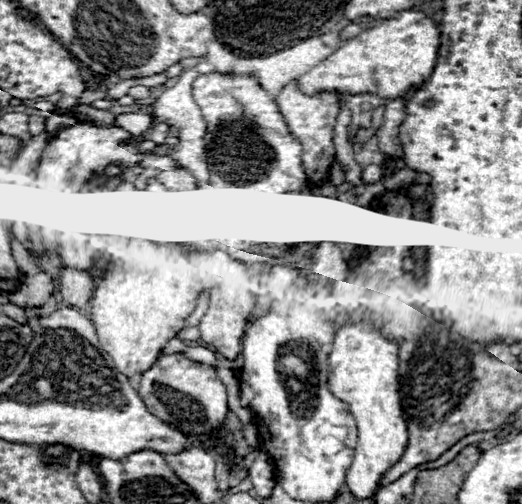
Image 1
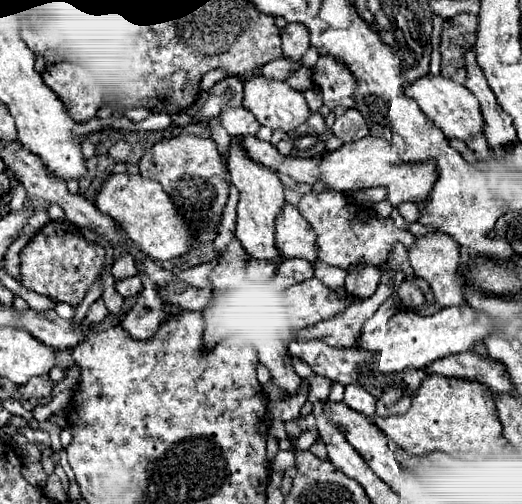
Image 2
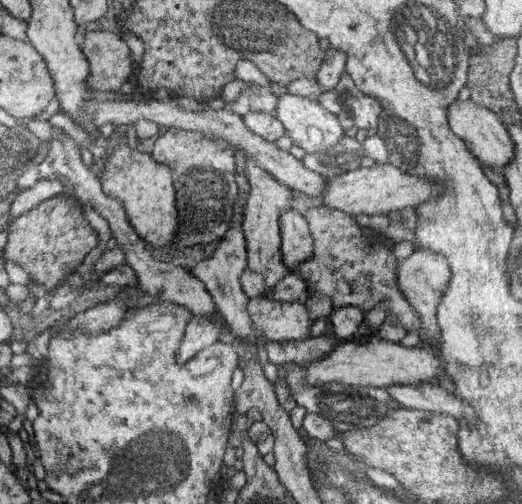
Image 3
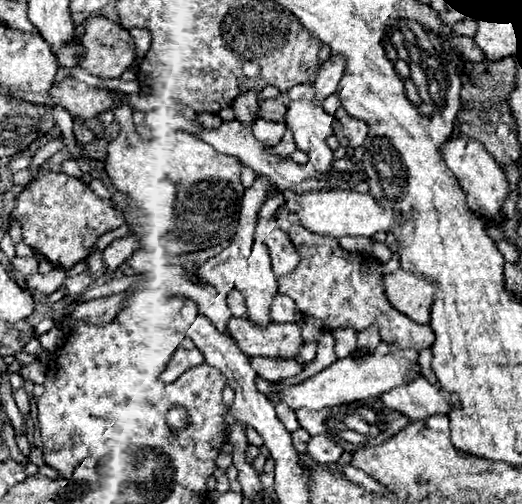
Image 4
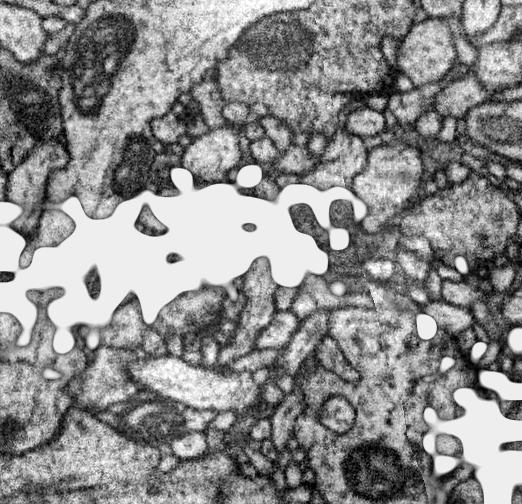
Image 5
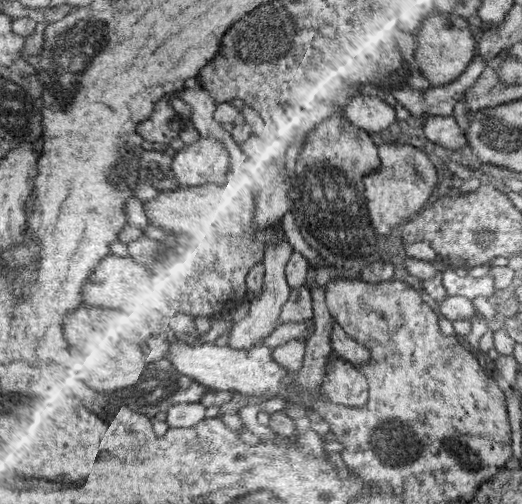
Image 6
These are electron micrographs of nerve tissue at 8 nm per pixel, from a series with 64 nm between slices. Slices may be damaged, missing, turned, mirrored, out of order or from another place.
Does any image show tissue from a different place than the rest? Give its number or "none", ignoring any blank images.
1

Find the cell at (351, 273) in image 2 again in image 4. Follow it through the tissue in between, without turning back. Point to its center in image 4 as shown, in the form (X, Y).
(344, 341)

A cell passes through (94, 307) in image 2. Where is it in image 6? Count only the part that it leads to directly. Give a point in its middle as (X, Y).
(470, 286)

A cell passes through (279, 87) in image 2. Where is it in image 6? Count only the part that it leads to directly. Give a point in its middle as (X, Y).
(209, 162)

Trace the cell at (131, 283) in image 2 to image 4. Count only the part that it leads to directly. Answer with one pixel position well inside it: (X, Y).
(143, 262)

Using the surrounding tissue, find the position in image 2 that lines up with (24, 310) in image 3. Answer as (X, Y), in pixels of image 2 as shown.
(57, 337)

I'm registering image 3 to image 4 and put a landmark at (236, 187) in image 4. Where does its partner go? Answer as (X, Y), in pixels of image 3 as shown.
(228, 180)

